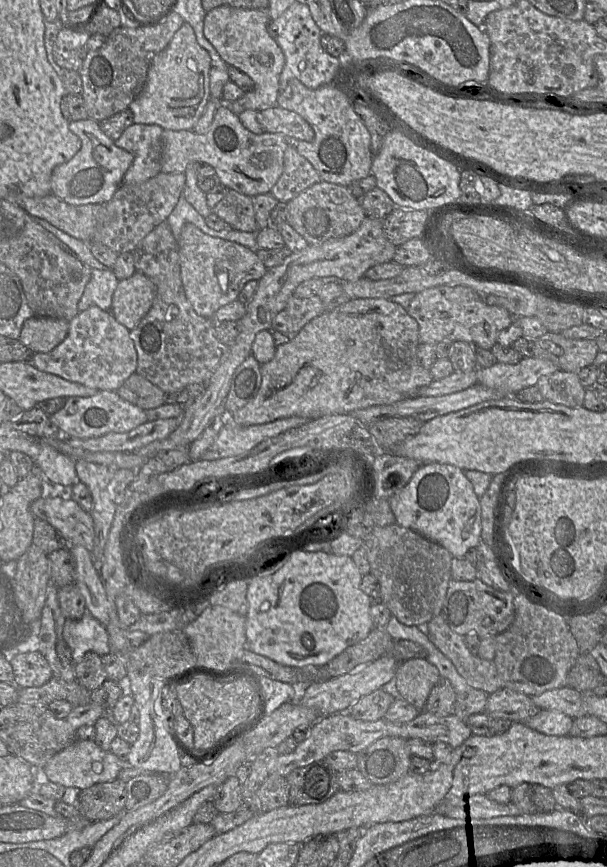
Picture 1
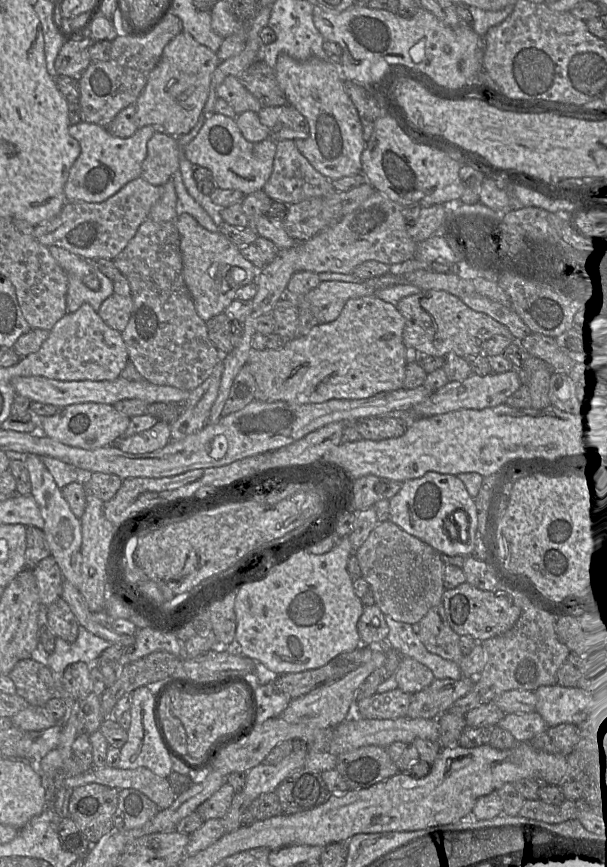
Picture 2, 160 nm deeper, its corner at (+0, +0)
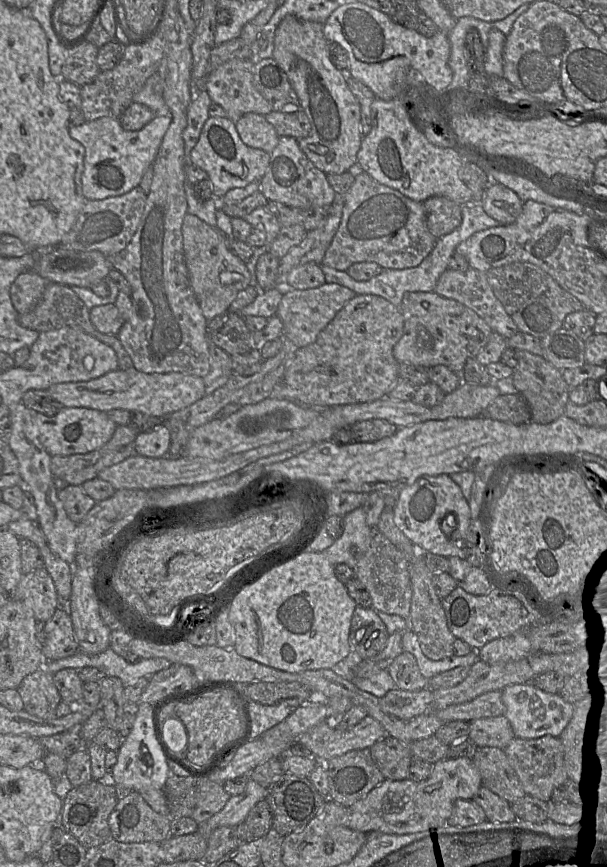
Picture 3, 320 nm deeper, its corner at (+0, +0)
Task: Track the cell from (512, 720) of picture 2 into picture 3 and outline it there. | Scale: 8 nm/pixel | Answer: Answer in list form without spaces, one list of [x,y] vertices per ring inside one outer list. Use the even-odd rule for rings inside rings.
[[[499,715],[470,721],[468,738],[478,747],[503,749],[515,735],[509,720],[504,715]]]

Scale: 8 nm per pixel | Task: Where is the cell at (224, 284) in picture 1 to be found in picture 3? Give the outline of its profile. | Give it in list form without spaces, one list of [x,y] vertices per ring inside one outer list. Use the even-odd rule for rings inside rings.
[[[187,213],[182,223],[182,244],[191,288],[207,321],[228,311],[237,294],[250,285],[250,273],[227,245],[227,238],[195,215]]]

